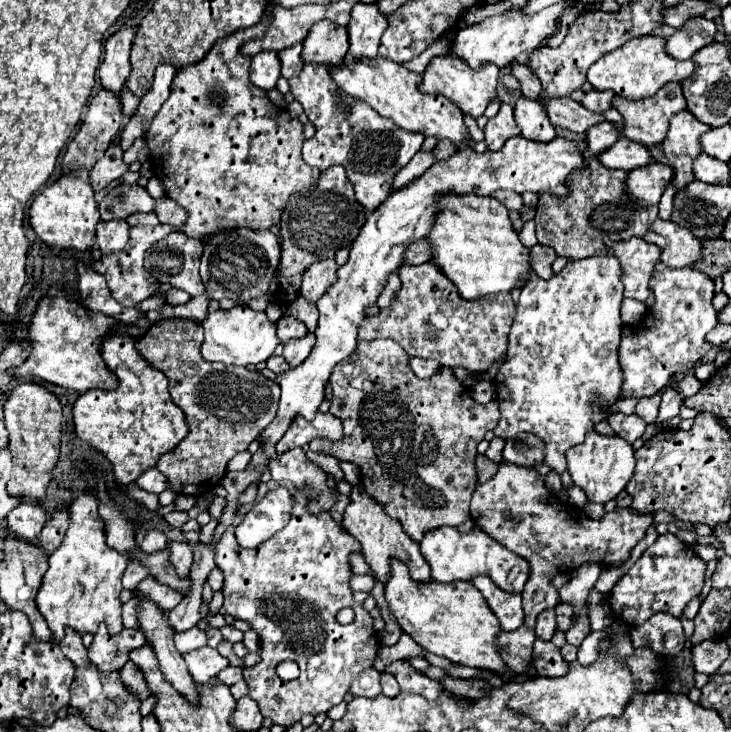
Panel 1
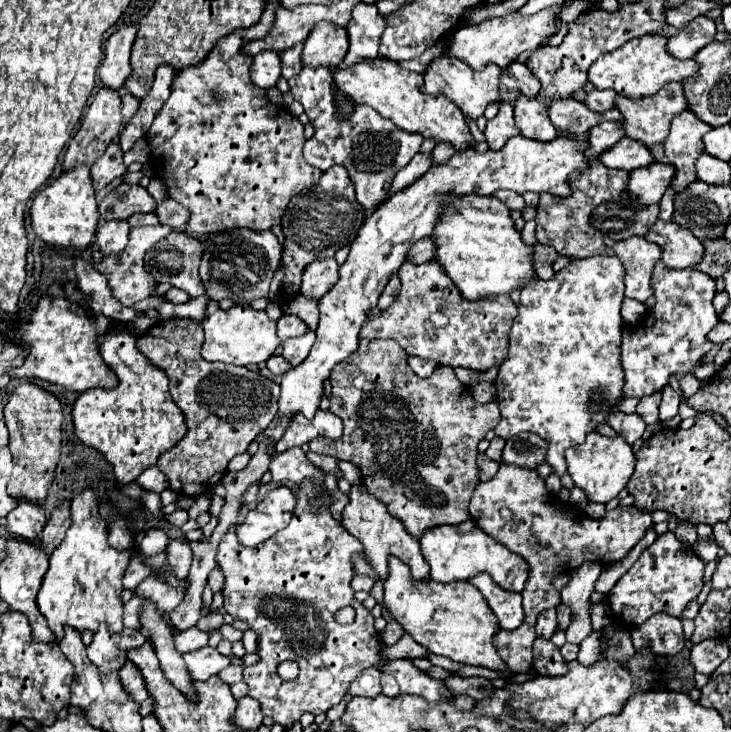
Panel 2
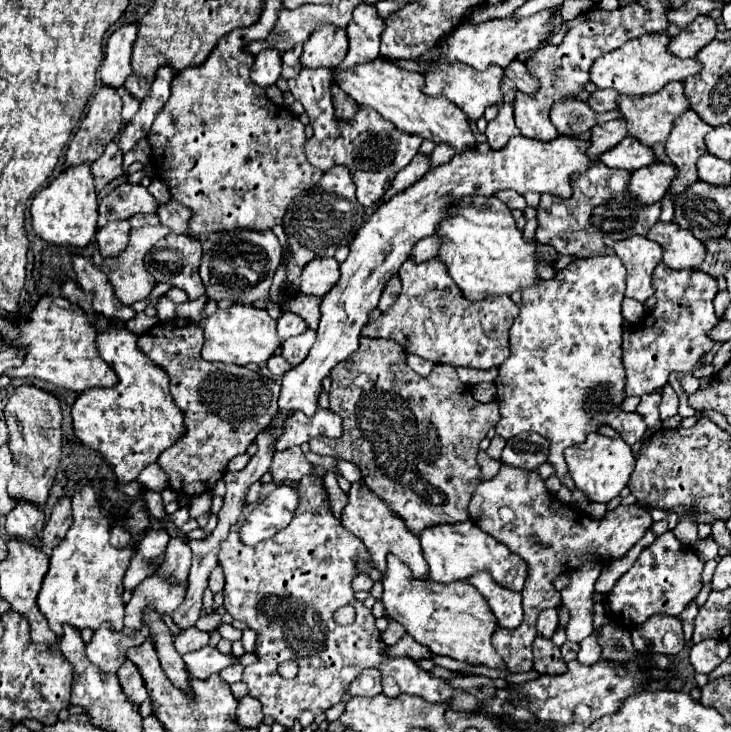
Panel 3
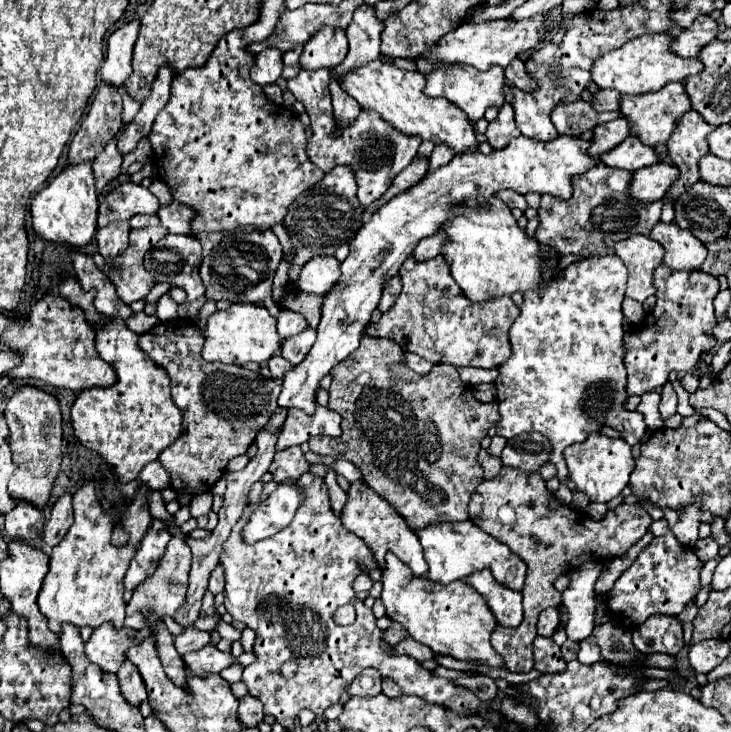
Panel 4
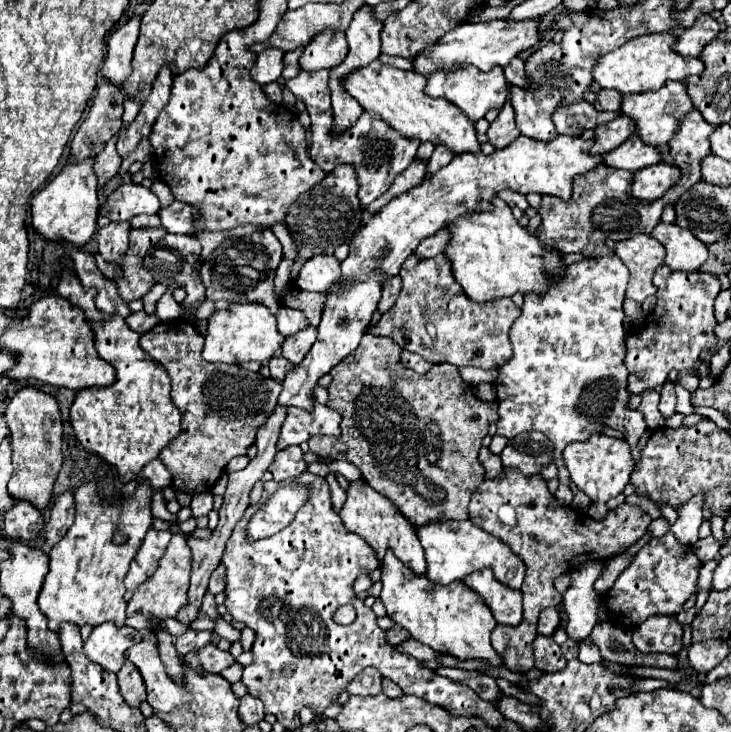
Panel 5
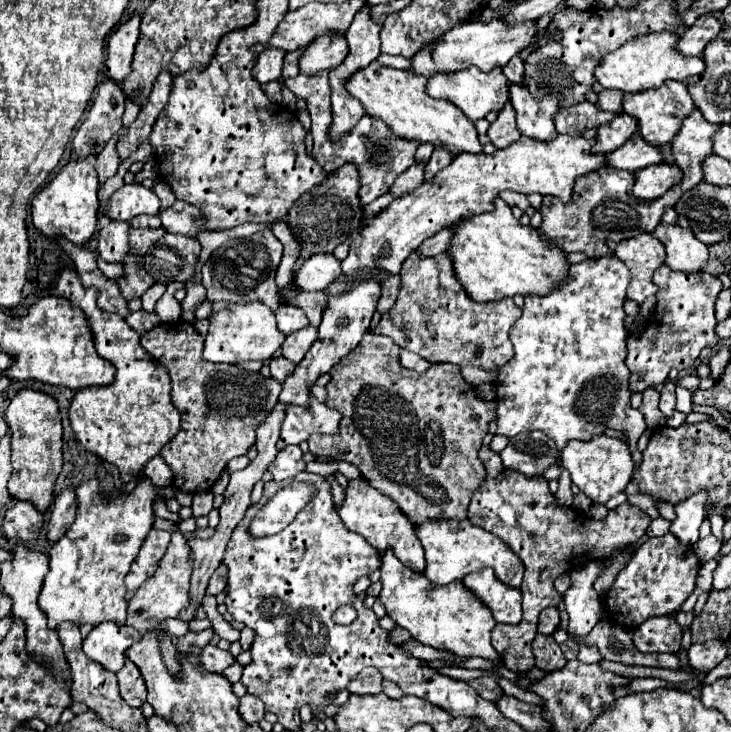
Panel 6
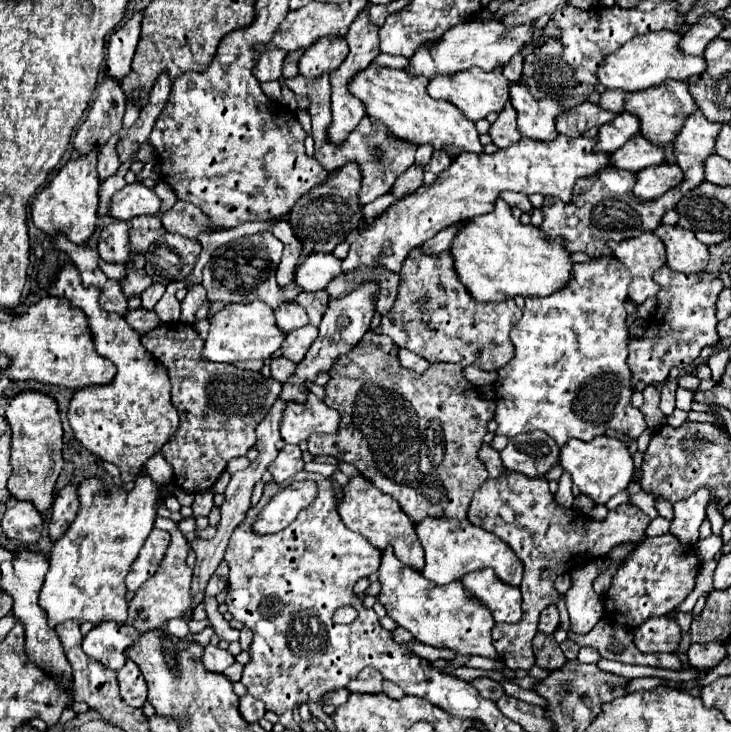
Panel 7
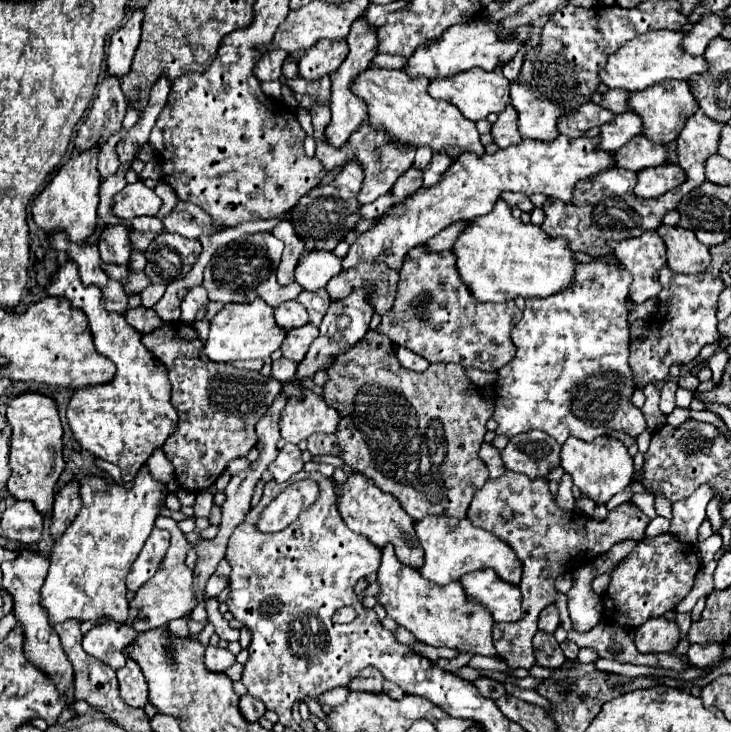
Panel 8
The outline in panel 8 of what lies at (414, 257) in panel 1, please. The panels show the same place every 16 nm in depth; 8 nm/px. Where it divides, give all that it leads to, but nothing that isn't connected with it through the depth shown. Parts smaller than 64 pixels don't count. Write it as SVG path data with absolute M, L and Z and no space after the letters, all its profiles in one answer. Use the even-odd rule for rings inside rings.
M456 222L444 230L440 230L434 238L430 238L428 242L424 242L426 250L432 250L432 252L442 252L442 250L450 250L452 248L452 242L456 240L456 236L460 234L460 228L462 224L466 222Z

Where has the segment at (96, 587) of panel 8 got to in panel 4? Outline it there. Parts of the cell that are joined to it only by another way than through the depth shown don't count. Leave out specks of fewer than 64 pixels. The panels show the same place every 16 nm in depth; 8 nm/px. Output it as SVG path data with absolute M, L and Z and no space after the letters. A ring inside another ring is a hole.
M84 484L72 498L74 506L74 524L70 526L64 540L52 548L50 554L50 570L42 582L42 590L38 594L38 608L48 618L48 626L52 632L60 636L62 624L74 624L78 628L90 626L98 628L102 622L114 624L114 628L124 628L124 574L136 548L150 526L150 512L146 494L150 490L140 486L136 498L130 502L124 512L104 510L96 496L94 484ZM116 526L124 526L130 534L130 540L124 548L114 548L110 544L110 534Z

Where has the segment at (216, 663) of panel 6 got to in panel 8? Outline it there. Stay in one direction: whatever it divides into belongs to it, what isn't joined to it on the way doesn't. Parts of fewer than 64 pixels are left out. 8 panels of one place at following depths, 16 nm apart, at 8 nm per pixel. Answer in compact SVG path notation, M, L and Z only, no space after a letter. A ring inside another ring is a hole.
M206 646L206 652L204 652L204 666L210 670L210 672L224 672L228 666L232 666L236 662L236 656L224 648L218 648L218 646Z

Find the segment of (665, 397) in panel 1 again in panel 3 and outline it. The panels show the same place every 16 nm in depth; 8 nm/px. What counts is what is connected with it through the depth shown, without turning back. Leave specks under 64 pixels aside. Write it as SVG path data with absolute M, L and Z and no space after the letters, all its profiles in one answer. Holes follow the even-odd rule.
M670 384L662 388L662 404L659 405L660 418L672 418L678 414L678 394L672 390Z

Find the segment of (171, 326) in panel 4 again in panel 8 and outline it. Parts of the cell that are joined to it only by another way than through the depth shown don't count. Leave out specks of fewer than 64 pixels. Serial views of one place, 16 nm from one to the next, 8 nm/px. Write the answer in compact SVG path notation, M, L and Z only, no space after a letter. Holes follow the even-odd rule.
M180 320L176 324L166 322L144 334L142 344L166 366L172 382L172 406L180 416L178 430L166 440L162 450L174 466L178 486L188 492L204 492L226 470L230 460L246 456L248 450L254 448L258 440L256 420L272 406L282 384L260 372L204 362L200 359L203 342L192 324ZM172 326L176 328L172 330Z

